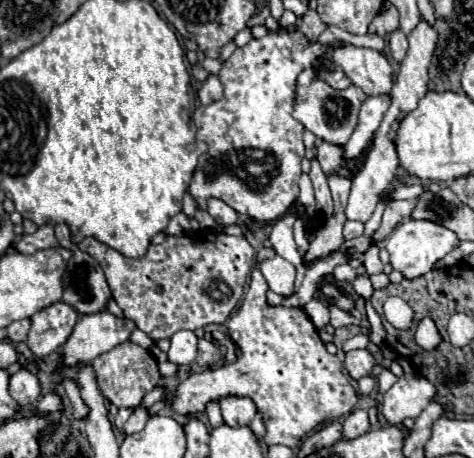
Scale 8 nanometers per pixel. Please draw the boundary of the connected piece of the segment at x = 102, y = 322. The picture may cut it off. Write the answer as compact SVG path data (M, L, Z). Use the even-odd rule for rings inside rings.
M108 310L84 314L80 316L80 322L76 322L76 330L64 344L64 364L90 364L96 354L104 354L114 346L126 342L134 330L136 324L132 320L118 318Z

